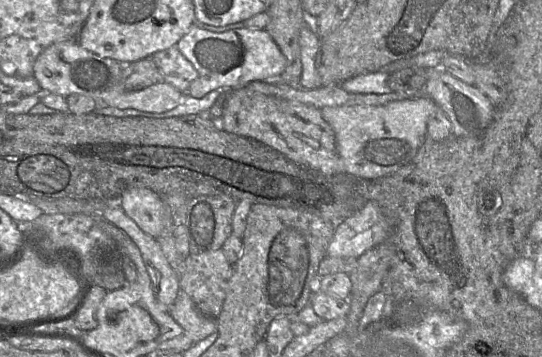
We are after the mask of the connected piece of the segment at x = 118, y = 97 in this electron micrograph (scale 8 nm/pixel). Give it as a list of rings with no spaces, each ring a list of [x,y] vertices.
[[[76,40],[54,43],[45,48],[34,63],[33,76],[41,89],[67,97],[73,94],[86,95],[95,100],[96,109],[116,107],[136,109],[150,113],[164,113],[177,107],[184,93],[172,85],[159,82],[149,87],[129,91],[122,81],[123,64],[111,58],[103,58],[81,47]]]

